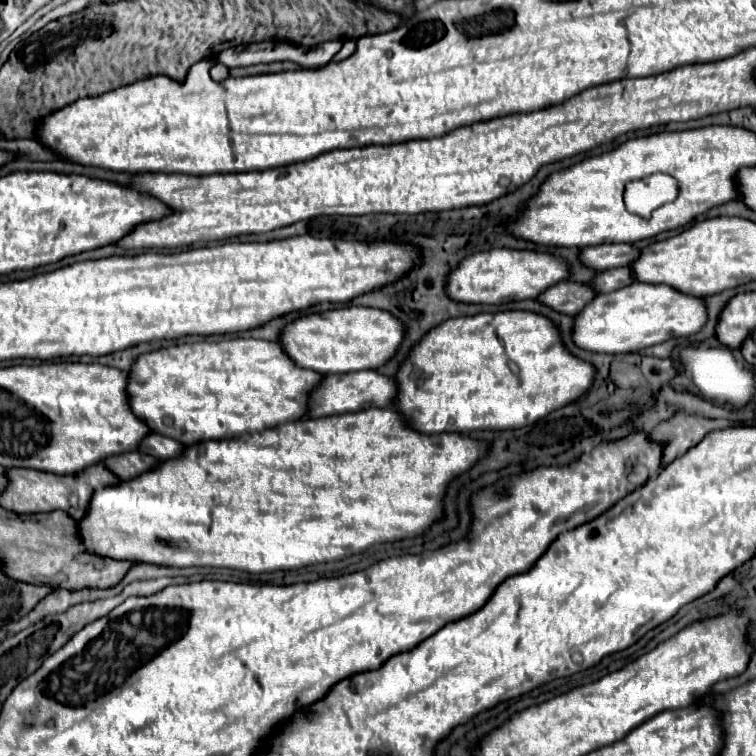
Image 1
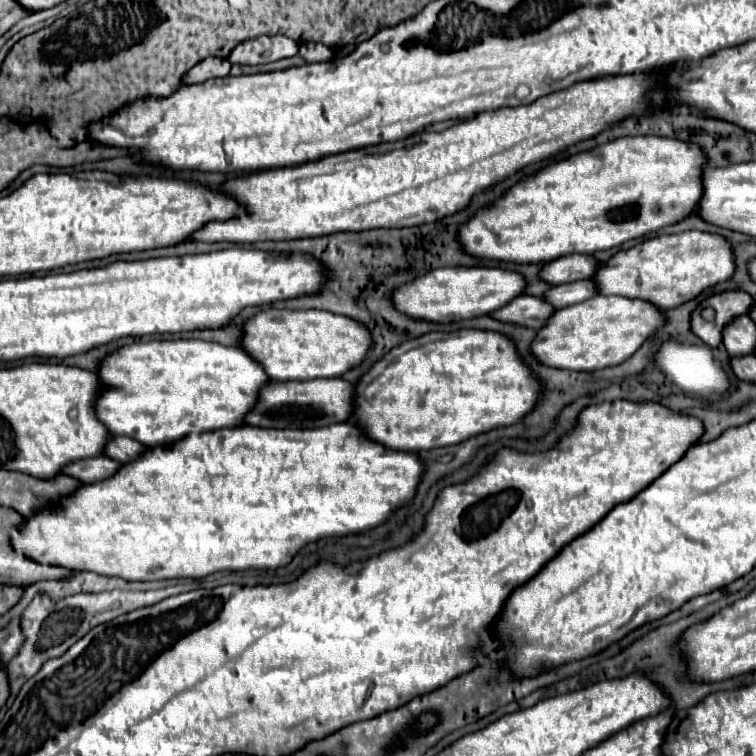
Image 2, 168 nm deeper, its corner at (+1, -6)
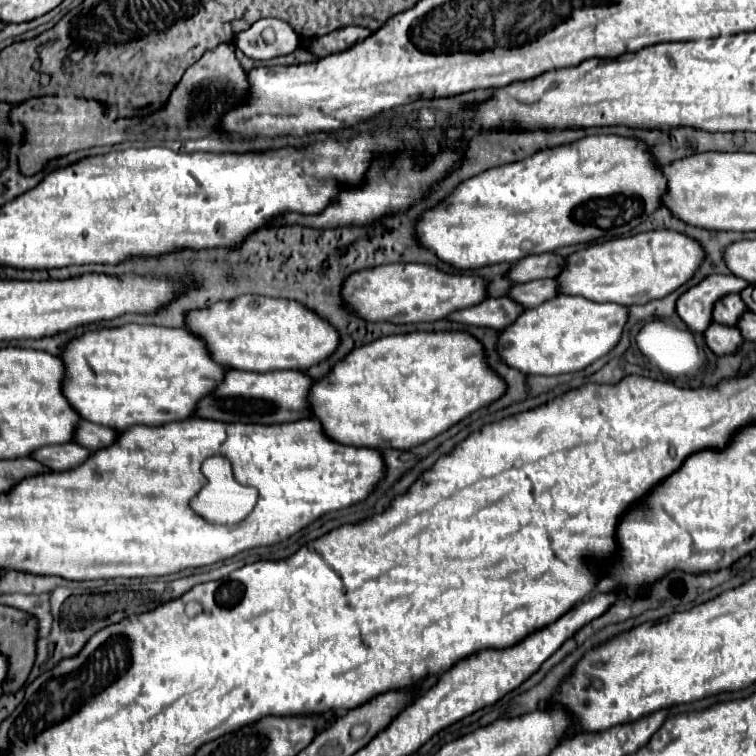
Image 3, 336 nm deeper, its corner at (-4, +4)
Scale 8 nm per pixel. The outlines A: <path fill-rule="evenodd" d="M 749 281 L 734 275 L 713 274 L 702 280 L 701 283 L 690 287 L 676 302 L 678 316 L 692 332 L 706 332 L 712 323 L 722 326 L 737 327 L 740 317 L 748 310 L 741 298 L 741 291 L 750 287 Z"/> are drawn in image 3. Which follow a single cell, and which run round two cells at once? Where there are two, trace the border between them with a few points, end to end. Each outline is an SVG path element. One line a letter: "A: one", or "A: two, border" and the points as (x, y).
A: two, border (739, 294), (729, 293), (714, 305), (712, 311), (714, 322)

